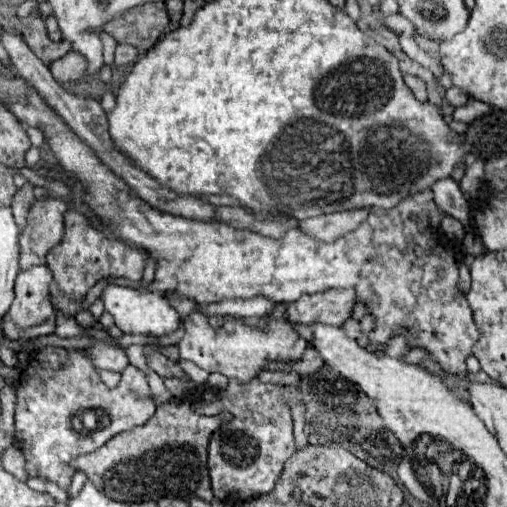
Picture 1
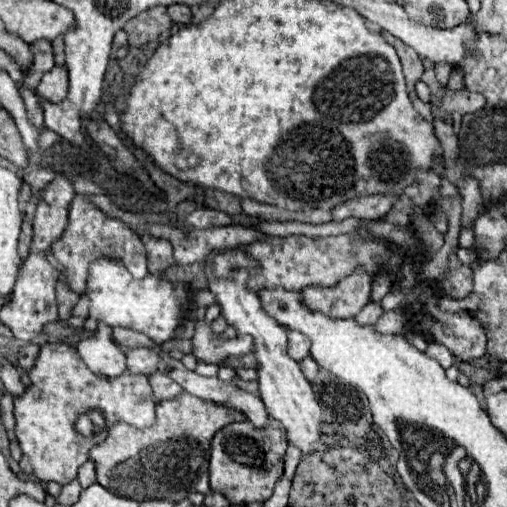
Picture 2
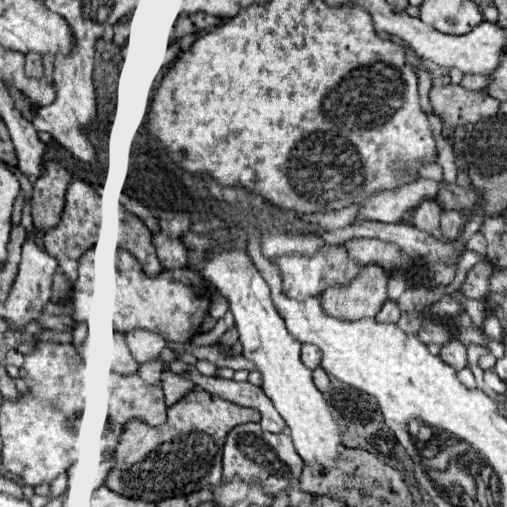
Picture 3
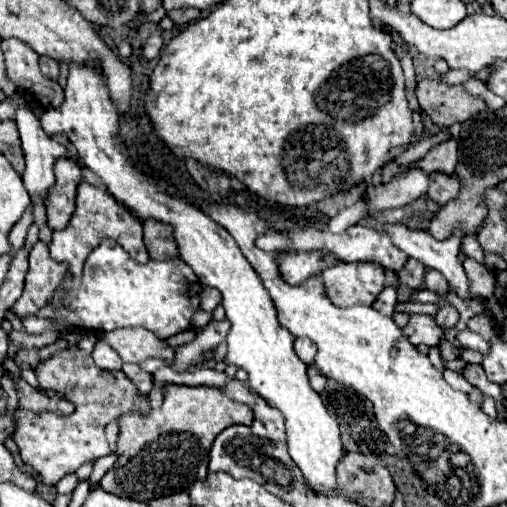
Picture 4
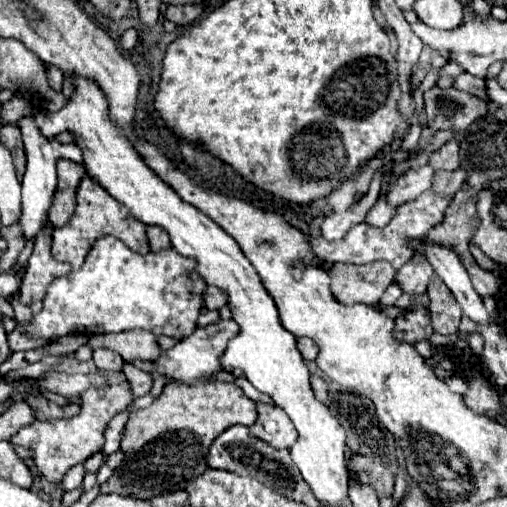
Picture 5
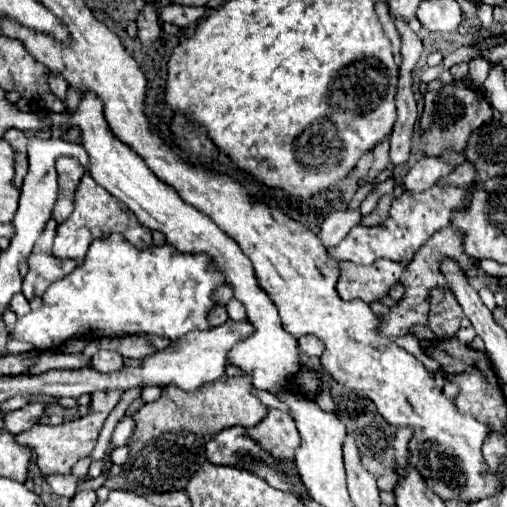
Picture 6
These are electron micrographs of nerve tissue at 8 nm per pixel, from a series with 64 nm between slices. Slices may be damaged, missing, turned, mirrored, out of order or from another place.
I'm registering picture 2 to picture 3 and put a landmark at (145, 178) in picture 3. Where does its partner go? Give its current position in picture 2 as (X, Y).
(137, 178)

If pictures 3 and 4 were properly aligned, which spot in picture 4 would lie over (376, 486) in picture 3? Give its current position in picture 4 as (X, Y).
(366, 486)

